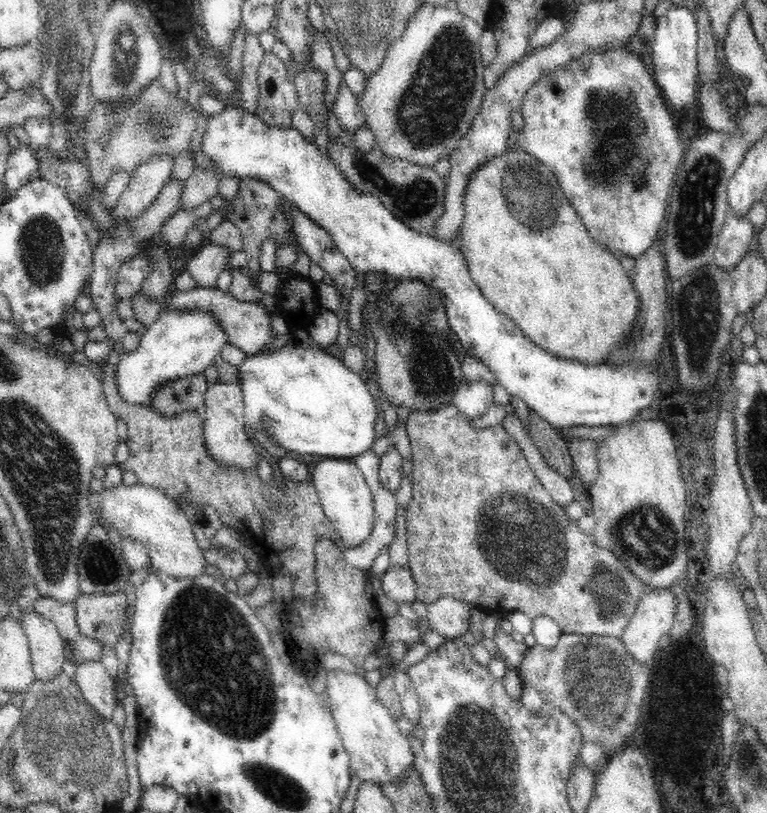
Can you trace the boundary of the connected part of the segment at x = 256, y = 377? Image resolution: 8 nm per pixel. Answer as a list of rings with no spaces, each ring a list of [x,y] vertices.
[[[296,328],[292,331],[299,345],[296,348],[274,349],[268,353],[260,352],[248,355],[246,360],[237,366],[240,369],[241,386],[244,394],[244,419],[252,428],[262,429],[268,438],[270,434],[276,444],[283,447],[290,455],[316,455],[332,459],[354,460],[364,452],[371,451],[376,440],[374,424],[378,420],[378,408],[374,396],[368,390],[366,381],[358,372],[352,372],[343,361],[330,357],[311,341],[307,328]]]

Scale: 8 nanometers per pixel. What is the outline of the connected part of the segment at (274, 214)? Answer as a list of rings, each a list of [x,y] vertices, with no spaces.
[[[244,179],[239,184],[239,192],[230,201],[226,202],[224,207],[227,211],[224,214],[225,220],[232,222],[240,229],[240,234],[243,240],[243,250],[247,255],[248,268],[252,270],[252,274],[262,274],[260,268],[260,254],[262,254],[262,244],[268,238],[273,238],[276,245],[293,245],[295,241],[294,231],[290,229],[288,219],[284,217],[284,213],[280,211],[281,203],[286,202],[285,199],[276,193],[272,187],[262,182],[260,179],[250,180]]]

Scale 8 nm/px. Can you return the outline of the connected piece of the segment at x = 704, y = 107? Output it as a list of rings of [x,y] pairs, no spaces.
[[[706,83],[698,89],[698,113],[701,114],[709,129],[716,132],[736,132],[738,123],[730,122],[726,114],[726,105],[720,99],[720,91]]]

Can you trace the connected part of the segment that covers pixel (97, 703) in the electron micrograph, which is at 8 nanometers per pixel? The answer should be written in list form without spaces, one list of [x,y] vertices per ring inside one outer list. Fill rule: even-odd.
[[[100,661],[83,662],[77,666],[75,682],[87,704],[100,715],[112,718],[116,701],[116,678],[112,678]]]

